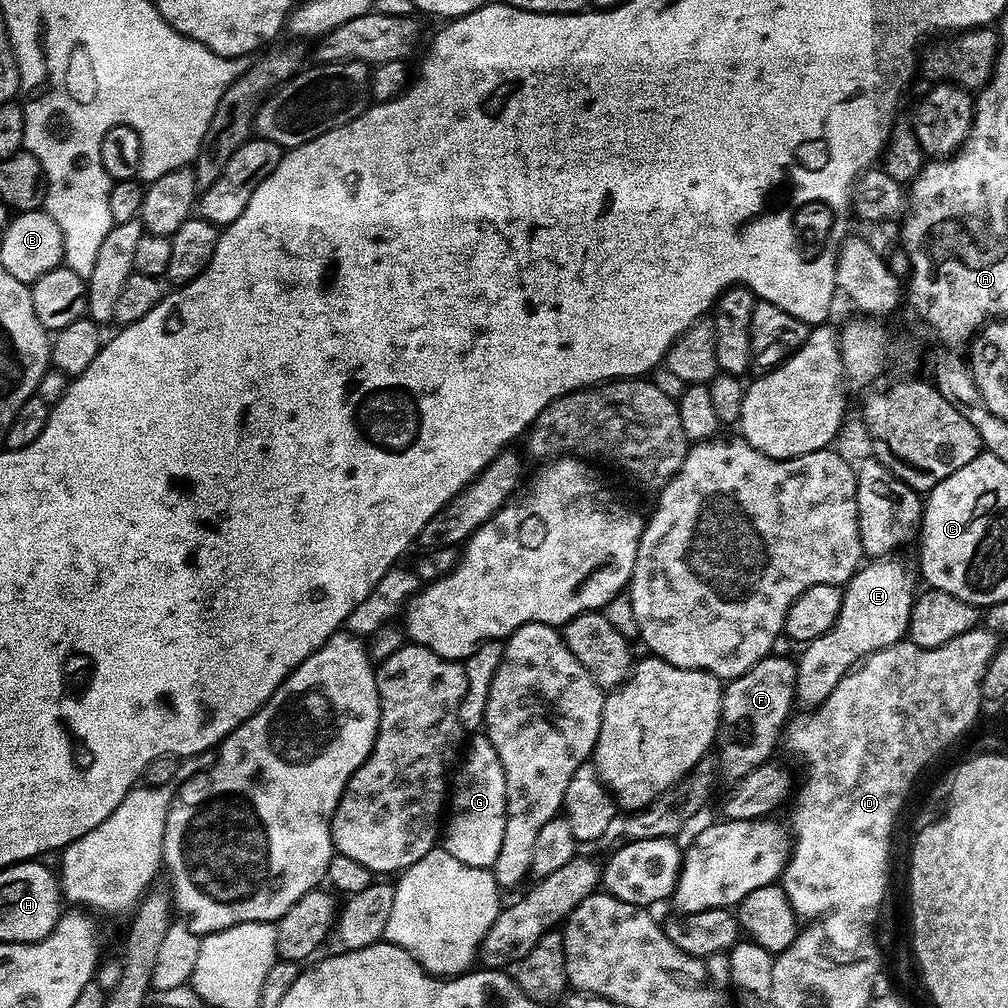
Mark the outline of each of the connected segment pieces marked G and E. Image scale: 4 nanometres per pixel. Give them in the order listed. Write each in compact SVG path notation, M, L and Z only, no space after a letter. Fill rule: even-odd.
M476 734L469 740L472 741L469 744L467 741L459 765L460 773L458 768L450 788L450 811L442 832L442 847L466 866L491 869L492 863L498 858L498 850L502 850L502 834L508 821L506 778L502 762L487 735Z
M876 558L865 563L847 584L843 585L842 606L838 610L838 618L826 634L808 641L803 645L801 656L796 660L796 694L795 699L800 700L804 706L818 706L838 686L842 677L847 676L860 661L865 660L870 654L874 654L883 648L889 648L891 644L901 643L905 639L908 630L908 620L912 617L912 605L914 603L914 591L912 592L912 576L908 568L897 558Z

